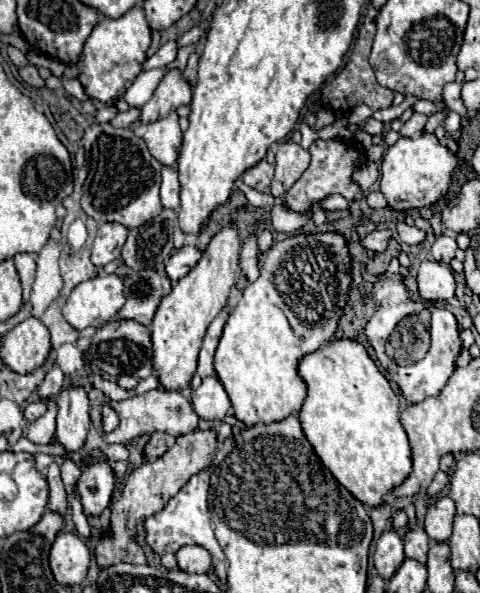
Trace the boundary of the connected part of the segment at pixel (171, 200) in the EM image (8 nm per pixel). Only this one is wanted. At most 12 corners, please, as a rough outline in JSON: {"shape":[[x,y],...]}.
{"shape":[[162,169],[160,197],[164,207],[180,209],[180,181]]}

